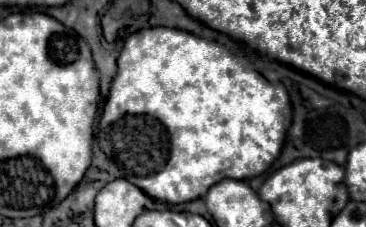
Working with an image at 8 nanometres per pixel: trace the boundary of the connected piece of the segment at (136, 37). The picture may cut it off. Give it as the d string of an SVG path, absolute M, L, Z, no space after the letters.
M156 26L156 28L148 28L148 30L138 30L128 36L128 40L120 52L120 58L118 58L118 74L112 80L112 88L110 88L110 94L108 94L100 124L98 124L100 142L102 142L104 150L108 152L108 156L114 162L118 160L118 166L124 170L124 178L128 182L136 184L140 190L144 190L154 200L168 202L168 204L182 204L182 202L202 198L212 184L224 180L224 178L248 180L248 178L254 178L270 168L270 164L278 158L278 154L282 150L286 130L291 125L292 106L286 88L282 84L272 84L260 72L246 68L246 59L250 58L233 54L216 41L204 40L200 36L194 36L190 32L176 30L176 28Z

